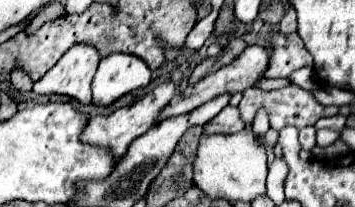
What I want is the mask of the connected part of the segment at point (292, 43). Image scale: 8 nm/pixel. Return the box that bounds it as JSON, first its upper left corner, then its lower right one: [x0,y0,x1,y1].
[267,34,313,78]

